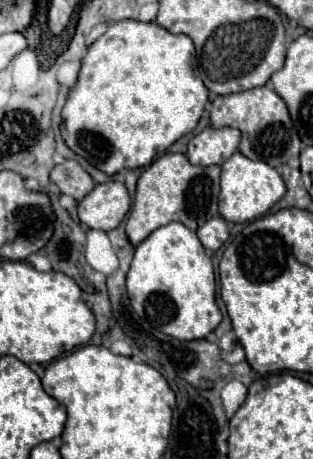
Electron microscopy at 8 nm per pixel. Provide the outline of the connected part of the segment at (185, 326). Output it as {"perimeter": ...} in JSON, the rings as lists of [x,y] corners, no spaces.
{"perimeter":[[[167,223],[155,229],[145,241],[141,241],[141,245],[135,249],[135,257],[127,273],[127,293],[131,297],[133,311],[151,329],[161,331],[179,341],[205,339],[221,323],[221,313],[215,303],[215,275],[211,259],[205,253],[205,247],[197,239],[197,235],[183,223]]]}

